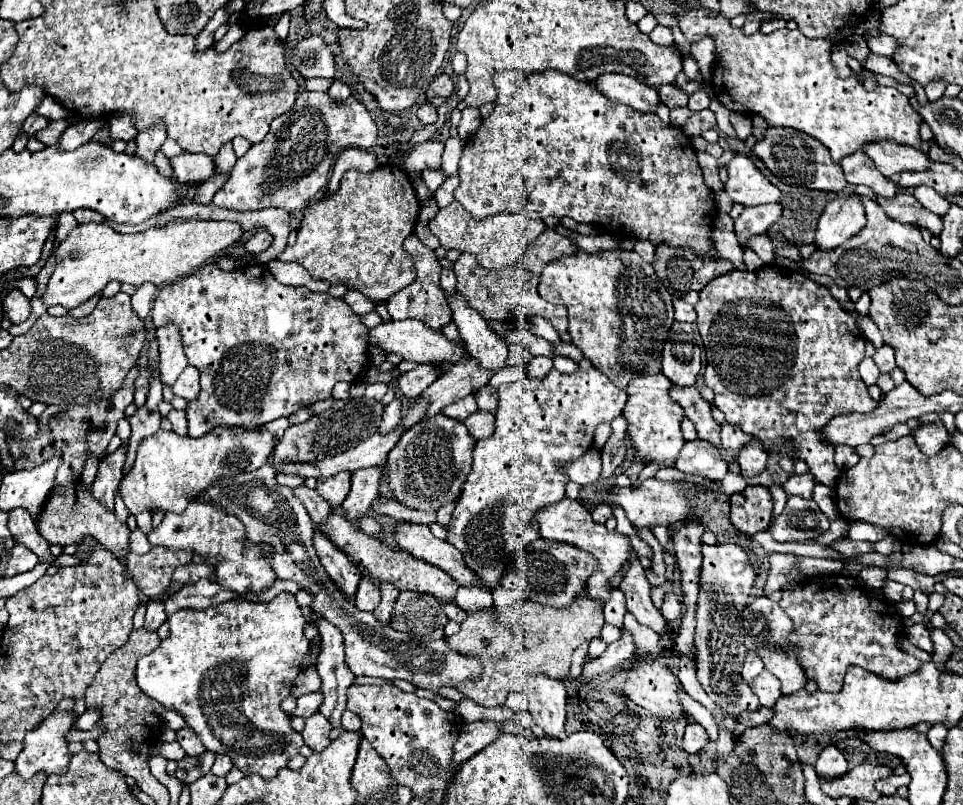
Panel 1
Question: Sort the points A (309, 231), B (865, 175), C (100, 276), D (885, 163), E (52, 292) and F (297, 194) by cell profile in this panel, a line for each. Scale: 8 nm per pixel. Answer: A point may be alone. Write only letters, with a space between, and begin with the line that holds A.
A
B
C E
D
F

